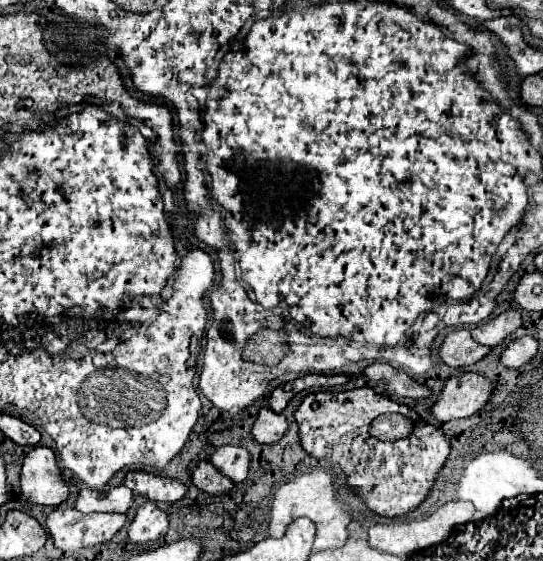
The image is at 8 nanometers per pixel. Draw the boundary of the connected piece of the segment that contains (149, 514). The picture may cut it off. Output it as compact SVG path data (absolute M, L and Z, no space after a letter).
M145 503L137 509L137 517L129 527L129 539L133 543L155 541L161 535L167 535L169 519L167 513L161 511L155 503Z

